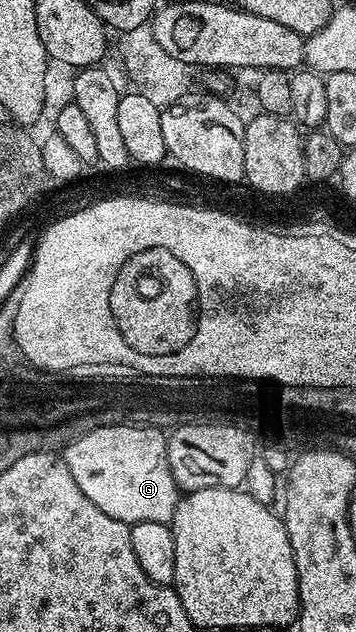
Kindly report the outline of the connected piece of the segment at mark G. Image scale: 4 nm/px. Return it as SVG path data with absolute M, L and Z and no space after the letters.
M94 426L88 430L64 451L68 472L80 484L80 492L112 520L169 523L178 507L180 487L168 464L167 435L156 426Z

